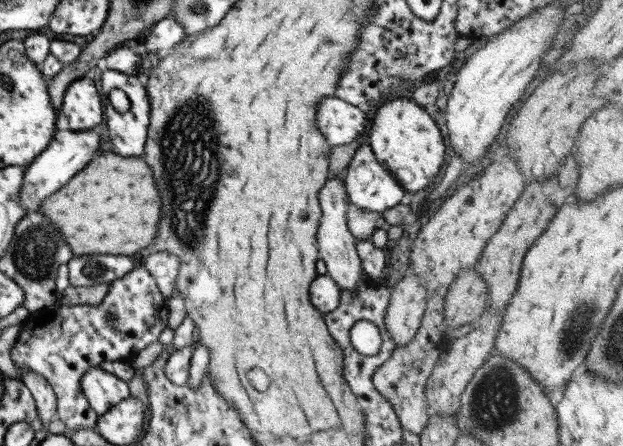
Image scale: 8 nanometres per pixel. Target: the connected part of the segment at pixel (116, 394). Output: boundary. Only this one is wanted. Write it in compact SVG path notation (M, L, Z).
M97 366L88 368L82 373L80 388L88 406L97 416L131 396L127 383Z

